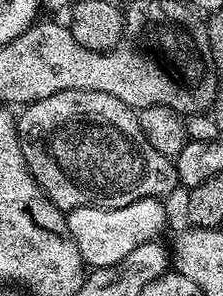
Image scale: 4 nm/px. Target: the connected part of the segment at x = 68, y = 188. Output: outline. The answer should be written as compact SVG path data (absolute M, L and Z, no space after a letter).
M68 90L67 92L55 92L55 96L47 96L38 102L30 102L24 107L25 110L17 118L17 135L19 136L19 148L23 152L25 167L29 170L29 175L37 182L42 195L48 198L49 203L56 206L62 212L78 210L79 208L103 208L104 210L124 210L127 204L138 202L144 198L164 199L164 194L169 194L173 189L178 189L177 167L174 159L163 156L147 144L147 138L137 123L137 111L127 104L115 100L115 96L107 96L103 92L87 92L86 90Z

